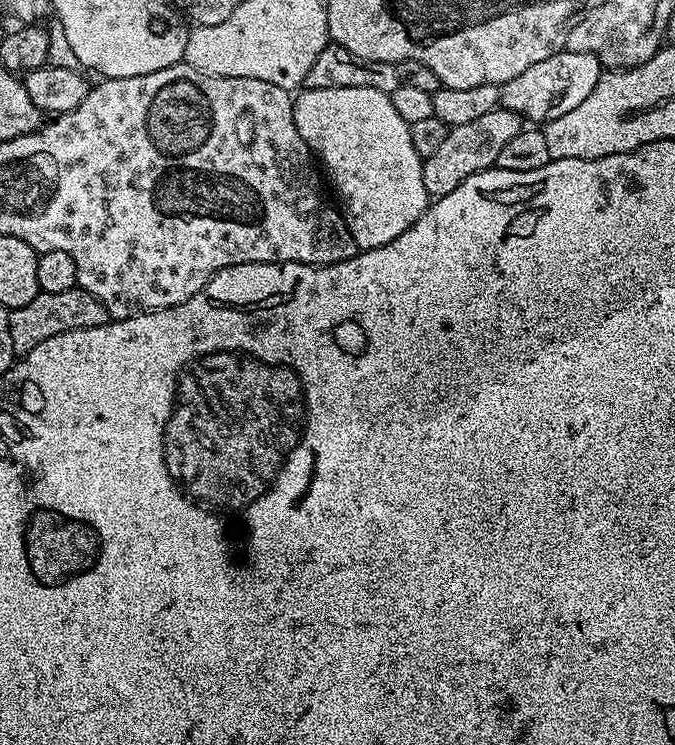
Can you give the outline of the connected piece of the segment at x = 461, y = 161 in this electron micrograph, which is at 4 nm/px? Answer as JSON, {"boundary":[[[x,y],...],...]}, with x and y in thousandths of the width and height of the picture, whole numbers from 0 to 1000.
{"boundary":[[[745,142],[726,148],[726,153],[714,153],[714,158],[705,160],[704,164],[690,164],[690,169],[665,172],[649,203],[627,211],[625,244],[631,244],[636,264],[667,260],[667,255],[679,255],[679,250],[684,250],[690,239],[730,224],[738,207],[750,197],[750,191],[756,191],[756,185],[761,185],[761,180],[772,176],[770,154]]]}

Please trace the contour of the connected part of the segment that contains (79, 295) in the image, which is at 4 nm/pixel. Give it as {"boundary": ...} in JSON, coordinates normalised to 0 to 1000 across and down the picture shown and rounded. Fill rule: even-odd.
{"boundary":[[[117,384],[90,389],[87,395],[59,391],[46,405],[39,405],[39,411],[27,411],[13,417],[12,436],[18,470],[19,474],[34,475],[50,470],[50,464],[68,459],[68,454],[76,451],[98,448],[104,443],[151,438],[161,434],[161,430],[157,411],[151,411],[151,405],[139,400],[139,395],[121,389]]]}

